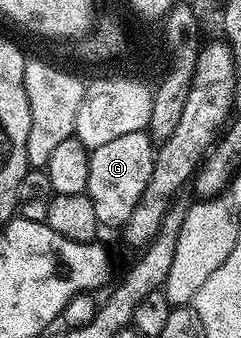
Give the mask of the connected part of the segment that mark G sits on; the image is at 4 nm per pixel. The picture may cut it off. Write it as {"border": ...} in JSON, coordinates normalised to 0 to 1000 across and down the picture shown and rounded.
{"border":[[[610,388],[556,396],[506,396],[506,408],[473,408],[440,420],[440,432],[407,432],[373,450],[373,527],[357,577],[390,598],[390,633],[407,633],[419,669],[448,663],[494,678],[556,633],[556,609],[589,586],[589,562],[606,562],[606,538],[622,538],[622,515],[647,488],[647,438]]]}

